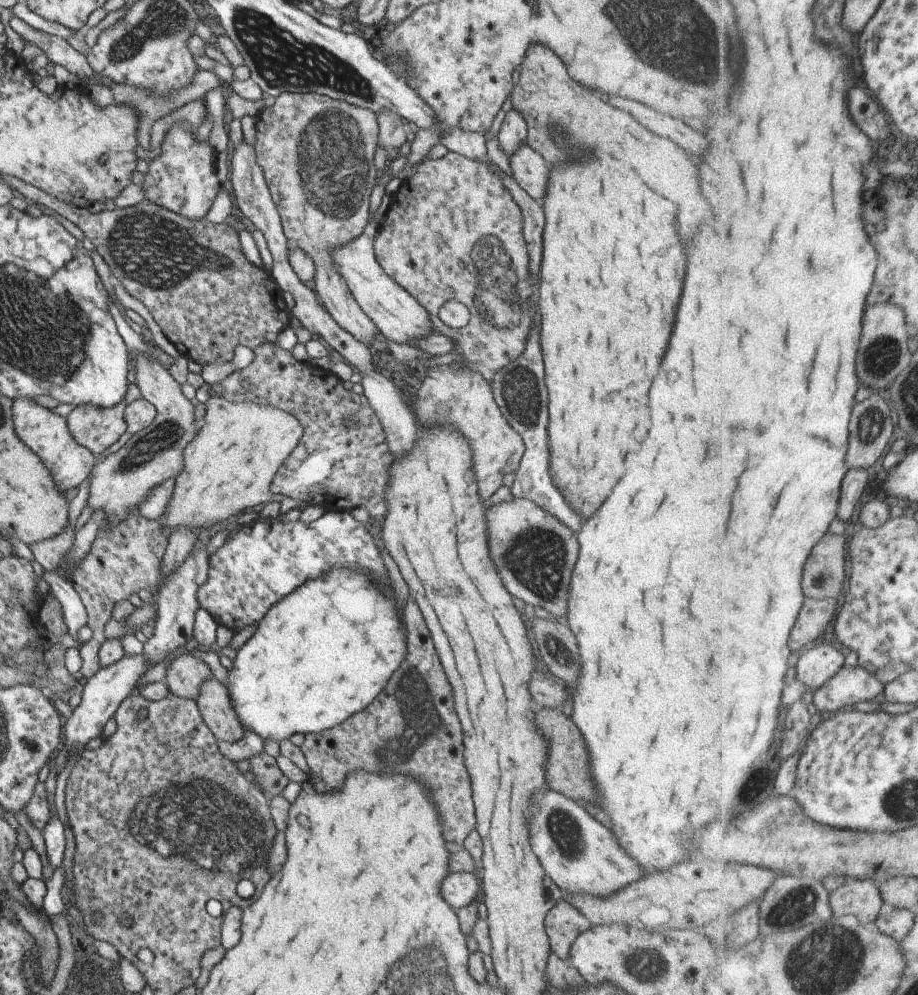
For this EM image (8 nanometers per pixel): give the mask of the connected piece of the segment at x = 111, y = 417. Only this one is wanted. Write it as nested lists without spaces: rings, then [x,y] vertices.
[[[125,399],[107,408],[77,405],[66,416],[66,425],[75,442],[96,456],[126,431],[122,415],[125,407]]]

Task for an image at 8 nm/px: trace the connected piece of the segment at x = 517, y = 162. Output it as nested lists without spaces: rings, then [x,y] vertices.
[[[519,143],[508,156],[511,176],[515,182],[532,198],[542,200],[548,177],[547,162],[527,143]]]

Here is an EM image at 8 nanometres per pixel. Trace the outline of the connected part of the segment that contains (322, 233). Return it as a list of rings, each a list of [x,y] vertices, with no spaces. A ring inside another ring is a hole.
[[[281,93],[274,97],[274,103],[269,107],[263,108],[256,115],[255,119],[256,143],[254,144],[254,157],[261,169],[273,204],[280,216],[280,225],[285,238],[297,246],[297,248],[301,249],[312,260],[312,263],[314,264],[315,293],[319,303],[329,313],[329,316],[332,316],[334,321],[340,327],[343,327],[343,330],[346,330],[351,334],[351,336],[354,336],[358,341],[369,345],[373,340],[373,335],[377,332],[376,326],[367,318],[367,315],[359,306],[357,306],[355,299],[349,292],[345,279],[336,271],[332,259],[332,249],[334,247],[343,247],[345,243],[351,242],[354,238],[357,238],[368,223],[368,198],[371,188],[377,181],[378,176],[372,163],[372,156],[375,152],[376,138],[378,135],[376,114],[369,109],[364,109],[345,101],[336,101],[335,99],[317,93]]]

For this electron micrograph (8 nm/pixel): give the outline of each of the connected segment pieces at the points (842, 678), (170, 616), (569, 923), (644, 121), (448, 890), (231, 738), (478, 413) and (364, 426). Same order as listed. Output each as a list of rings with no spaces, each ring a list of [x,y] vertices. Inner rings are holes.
[[[845,664],[835,677],[813,691],[811,707],[815,714],[837,712],[843,706],[873,700],[885,688],[886,685],[865,667]]]
[[[196,546],[190,550],[185,560],[175,569],[175,572],[159,586],[155,594],[156,619],[152,635],[142,646],[144,657],[153,666],[162,661],[169,653],[174,652],[179,646],[183,646],[192,634],[194,614],[200,607],[197,602],[197,591],[208,577],[208,560],[204,547]]]
[[[565,900],[557,901],[544,918],[544,931],[549,940],[551,952],[557,954],[557,958],[565,960],[569,952],[569,944],[590,926],[588,918],[573,908],[572,904],[567,904]]]
[[[611,96],[609,104],[629,112],[641,126],[645,126],[647,130],[651,130],[651,132],[655,132],[659,136],[665,136],[665,138],[673,140],[677,146],[681,146],[687,152],[699,154],[705,148],[705,140],[703,140],[701,134],[693,132],[683,122],[679,122],[679,120],[667,116],[667,114],[661,114],[657,110],[649,110],[649,106],[645,106],[641,102],[619,98],[619,96]]]
[[[449,873],[441,881],[441,896],[453,910],[471,904],[480,894],[480,882],[473,873]]]
[[[213,676],[200,686],[200,693],[194,699],[199,714],[217,742],[237,742],[244,728],[232,707],[226,688]]]
[[[437,365],[422,370],[422,383],[413,398],[412,408],[415,419],[421,425],[453,425],[468,440],[472,450],[472,471],[476,476],[477,492],[481,500],[488,502],[489,497],[503,484],[503,476],[516,472],[524,453],[522,438],[509,426],[494,401],[490,384],[477,372],[452,365]]]
[[[263,343],[262,345],[256,346],[253,350],[253,360],[242,369],[238,371],[233,371],[228,376],[226,376],[219,383],[219,398],[224,399],[229,403],[255,403],[257,405],[269,405],[275,407],[276,409],[281,409],[283,412],[294,416],[297,422],[301,425],[302,436],[299,440],[299,444],[294,448],[293,451],[289,453],[289,456],[283,461],[283,464],[277,468],[275,474],[273,475],[273,480],[270,484],[270,491],[277,498],[282,498],[288,496],[293,498],[293,500],[299,500],[299,502],[306,502],[309,505],[317,505],[318,507],[328,508],[329,510],[335,511],[350,511],[352,508],[357,506],[363,506],[369,513],[369,517],[377,518],[377,516],[384,516],[386,513],[386,506],[384,505],[384,486],[386,485],[386,470],[388,469],[389,463],[392,461],[392,454],[388,449],[388,444],[386,443],[386,436],[383,432],[381,423],[370,407],[368,400],[363,398],[363,396],[355,396],[354,394],[347,394],[347,391],[341,386],[342,381],[339,380],[333,373],[329,370],[321,370],[309,362],[297,361],[293,359],[290,351],[281,349],[277,347],[274,343]],[[346,419],[352,419],[350,428],[345,424]]]

